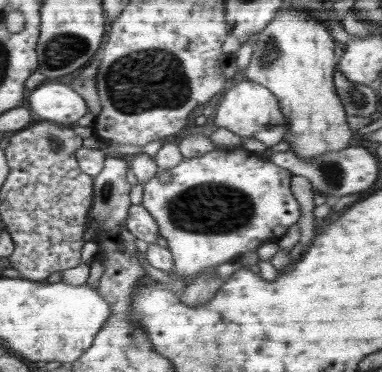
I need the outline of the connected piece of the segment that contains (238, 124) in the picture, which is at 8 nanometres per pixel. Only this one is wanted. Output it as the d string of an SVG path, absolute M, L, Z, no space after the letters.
M240 78L227 87L222 104L215 112L216 127L229 128L231 132L242 139L256 139L268 148L284 141L289 132L289 121L281 112L278 98L264 85L246 78Z

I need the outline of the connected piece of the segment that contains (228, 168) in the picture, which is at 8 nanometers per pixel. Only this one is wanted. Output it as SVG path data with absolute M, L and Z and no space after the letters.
M242 146L228 151L215 148L200 156L182 157L182 161L169 171L170 182L162 183L155 175L143 184L141 205L152 214L160 236L166 239L174 260L172 271L178 278L186 276L190 280L204 270L236 260L246 251L258 250L265 243L278 242L288 228L300 219L301 210L291 182L293 175Z

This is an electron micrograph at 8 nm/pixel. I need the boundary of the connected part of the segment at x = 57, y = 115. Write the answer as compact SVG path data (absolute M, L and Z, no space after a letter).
M62 82L38 86L30 92L28 104L37 120L60 125L77 125L77 121L88 113L86 101Z

